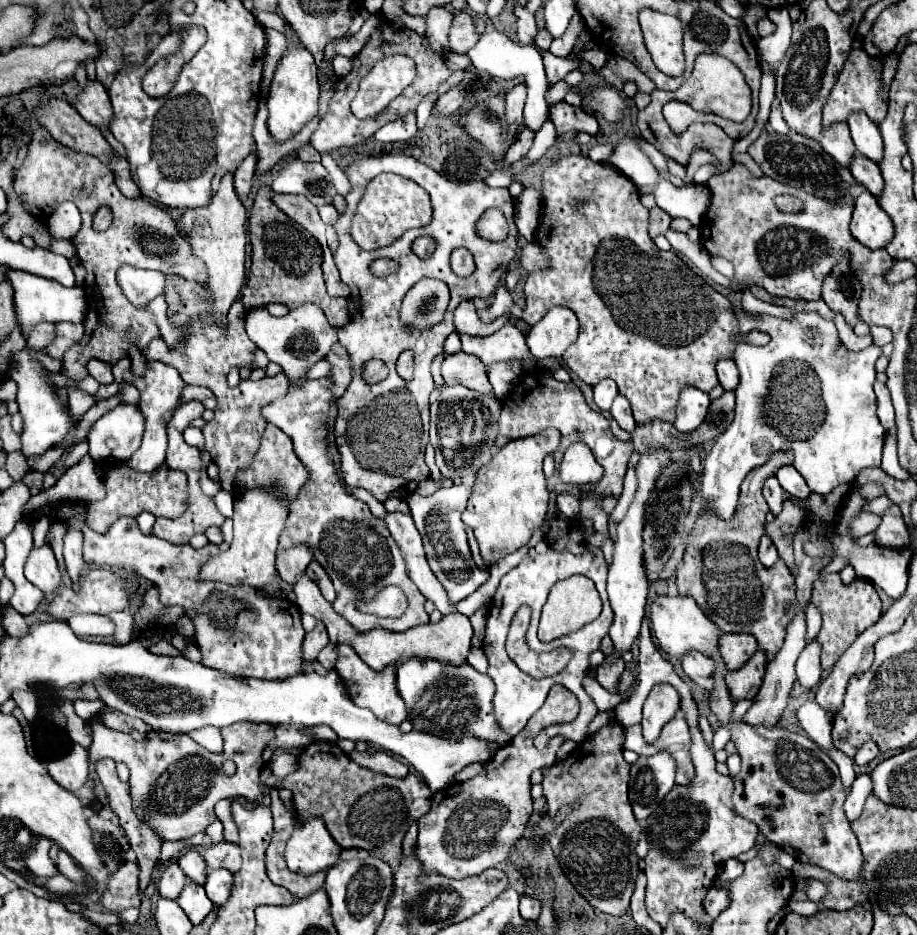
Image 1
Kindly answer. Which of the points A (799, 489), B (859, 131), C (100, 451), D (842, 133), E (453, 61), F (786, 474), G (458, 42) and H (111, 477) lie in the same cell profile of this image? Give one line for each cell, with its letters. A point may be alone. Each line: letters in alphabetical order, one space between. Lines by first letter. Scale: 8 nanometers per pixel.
A F
B
C
D
E
G
H

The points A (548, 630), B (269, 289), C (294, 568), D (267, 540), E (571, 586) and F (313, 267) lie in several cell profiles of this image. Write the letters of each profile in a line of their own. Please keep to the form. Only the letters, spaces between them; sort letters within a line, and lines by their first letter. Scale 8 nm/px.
A E
B F
C
D

